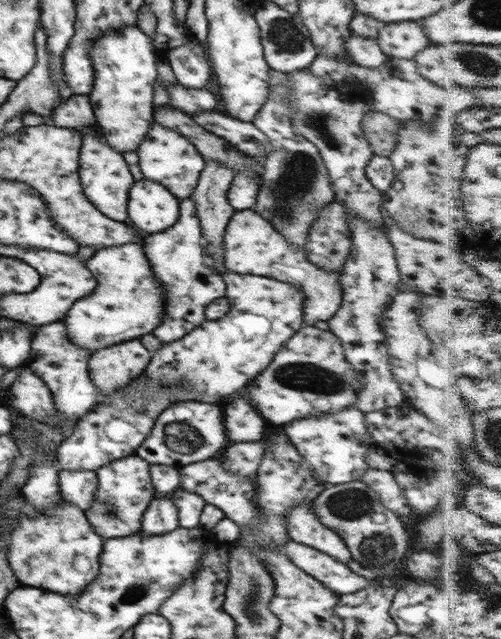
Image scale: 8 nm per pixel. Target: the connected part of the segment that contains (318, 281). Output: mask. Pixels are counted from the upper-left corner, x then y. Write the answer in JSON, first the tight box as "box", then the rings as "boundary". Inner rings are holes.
{"box":[223,209,343,326],"boundary":[[[253,209],[236,211],[227,224],[223,255],[229,272],[243,275],[263,275],[281,283],[295,285],[305,294],[303,319],[307,326],[325,323],[340,309],[343,299],[342,286],[338,283],[341,273],[321,270],[306,258],[303,249],[295,247]]]}

